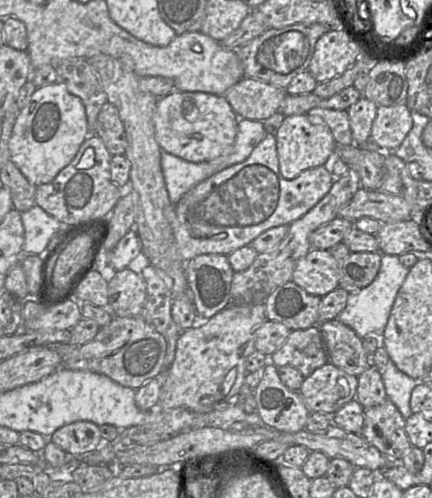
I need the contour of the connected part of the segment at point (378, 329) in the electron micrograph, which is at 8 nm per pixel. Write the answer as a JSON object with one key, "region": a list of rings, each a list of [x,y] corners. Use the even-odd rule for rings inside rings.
{"region":[[[382,254],[380,268],[375,279],[365,288],[349,293],[345,309],[336,318],[353,329],[360,338],[367,336],[380,338],[386,327],[396,295],[410,269],[402,265],[398,257]]]}

